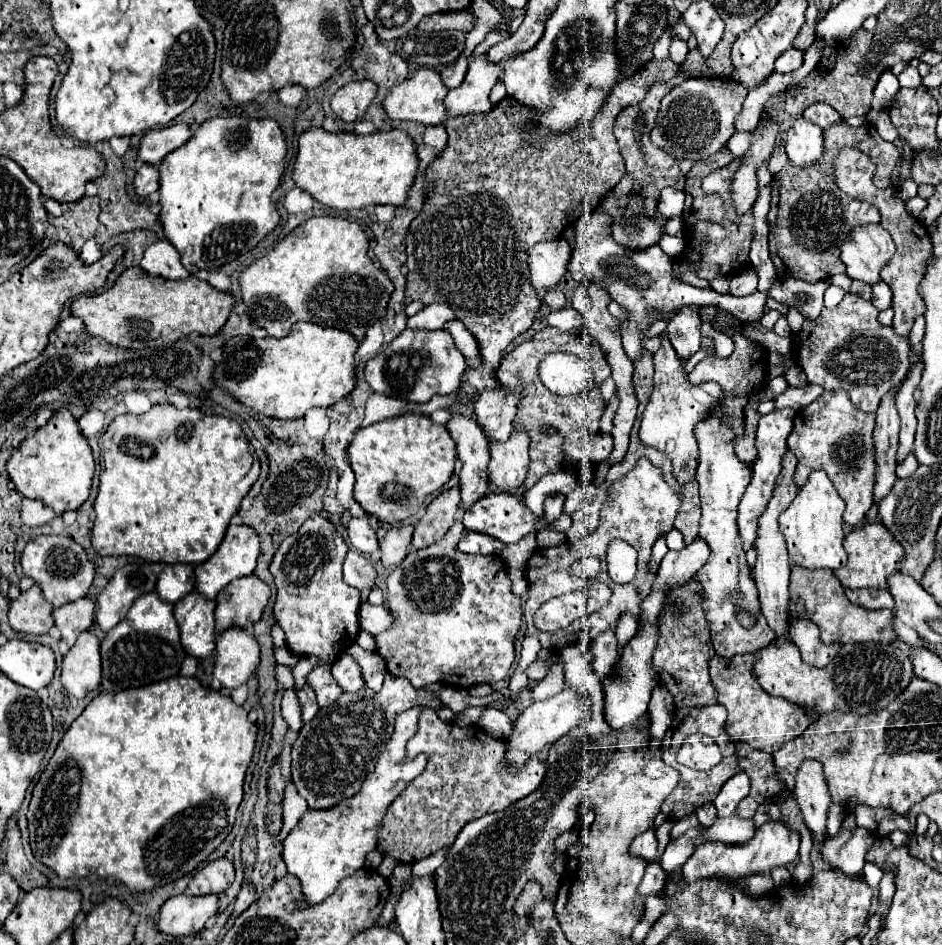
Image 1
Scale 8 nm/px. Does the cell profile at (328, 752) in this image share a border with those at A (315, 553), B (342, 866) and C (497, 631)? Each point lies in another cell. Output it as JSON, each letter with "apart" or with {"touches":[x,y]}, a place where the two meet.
{"A":{"touches":[333,703]},"B":{"touches":[374,766]},"C":{"touches":[407,680]}}

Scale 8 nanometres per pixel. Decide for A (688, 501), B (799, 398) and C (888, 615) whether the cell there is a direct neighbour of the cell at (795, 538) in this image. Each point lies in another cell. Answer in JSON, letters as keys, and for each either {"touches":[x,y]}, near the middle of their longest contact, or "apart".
{"A":"apart","B":"apart","C":{"touches":[812,569]}}

